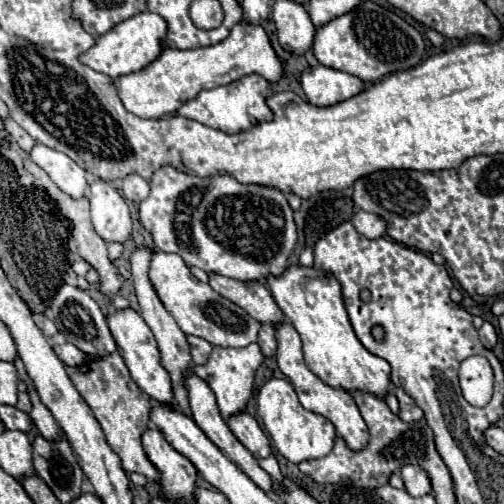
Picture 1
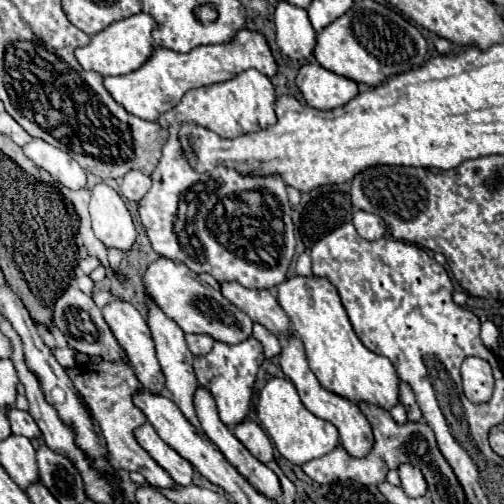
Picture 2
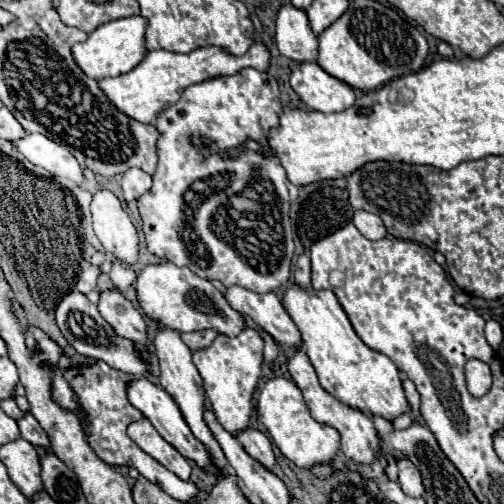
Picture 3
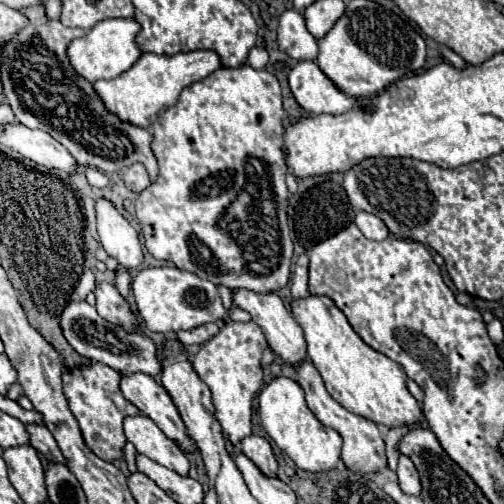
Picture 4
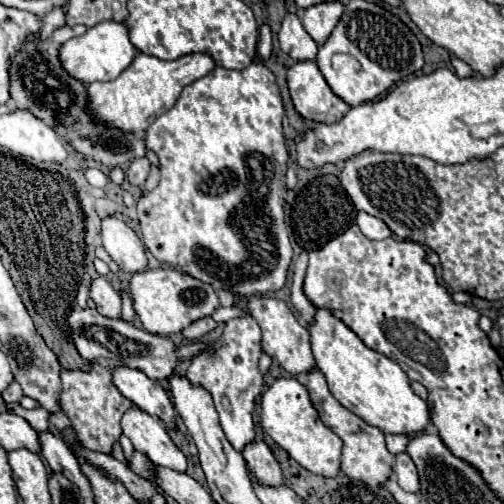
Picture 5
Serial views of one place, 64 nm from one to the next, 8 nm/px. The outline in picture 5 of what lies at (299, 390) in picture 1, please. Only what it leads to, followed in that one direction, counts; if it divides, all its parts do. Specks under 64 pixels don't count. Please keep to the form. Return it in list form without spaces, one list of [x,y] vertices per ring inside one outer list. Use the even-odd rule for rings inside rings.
[[[312,368],[310,372],[306,372],[306,390],[310,394],[310,402],[316,408],[316,412],[320,414],[320,420],[334,430],[334,434],[338,434],[344,442],[342,446],[342,472],[354,480],[366,482],[368,486],[382,486],[392,470],[394,464],[394,456],[386,450],[384,444],[384,434],[380,428],[366,424],[362,418],[358,418],[356,414],[352,414],[350,410],[346,410],[328,390],[324,374],[318,368]]]

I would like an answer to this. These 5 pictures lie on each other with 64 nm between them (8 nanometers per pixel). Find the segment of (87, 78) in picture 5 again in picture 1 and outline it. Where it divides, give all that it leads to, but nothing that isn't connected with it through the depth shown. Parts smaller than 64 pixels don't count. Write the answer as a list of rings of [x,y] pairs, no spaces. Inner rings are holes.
[[[142,12],[142,14],[136,14],[136,16],[120,22],[110,32],[100,36],[96,40],[96,44],[80,56],[80,62],[90,66],[92,70],[108,74],[112,78],[126,76],[126,74],[132,74],[132,72],[146,68],[148,64],[152,64],[162,54],[166,34],[168,34],[168,24],[160,14]]]

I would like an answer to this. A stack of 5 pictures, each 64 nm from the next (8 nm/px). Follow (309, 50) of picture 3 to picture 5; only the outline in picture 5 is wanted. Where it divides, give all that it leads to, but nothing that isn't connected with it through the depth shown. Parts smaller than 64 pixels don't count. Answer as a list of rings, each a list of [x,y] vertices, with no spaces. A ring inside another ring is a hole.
[[[286,14],[278,32],[280,50],[292,56],[294,60],[314,60],[318,54],[318,44],[304,30],[296,14]]]

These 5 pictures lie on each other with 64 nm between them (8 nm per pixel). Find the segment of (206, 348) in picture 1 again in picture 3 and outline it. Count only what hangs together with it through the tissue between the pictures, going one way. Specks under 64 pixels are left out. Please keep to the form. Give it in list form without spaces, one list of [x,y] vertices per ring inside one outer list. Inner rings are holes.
[[[204,330],[204,332],[190,332],[190,334],[182,334],[182,340],[184,340],[184,344],[188,344],[188,348],[190,348],[192,352],[208,348],[208,346],[210,346],[210,344],[214,342],[214,338],[216,338],[216,332],[212,332],[212,330]]]

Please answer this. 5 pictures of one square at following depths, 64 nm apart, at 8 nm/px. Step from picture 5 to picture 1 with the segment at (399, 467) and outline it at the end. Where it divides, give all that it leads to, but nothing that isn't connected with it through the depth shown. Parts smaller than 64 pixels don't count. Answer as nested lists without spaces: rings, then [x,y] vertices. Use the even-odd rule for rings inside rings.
[[[404,466],[402,468],[402,480],[406,484],[406,492],[410,496],[426,496],[432,492],[432,484],[430,484],[430,478],[428,478],[428,472],[422,470],[420,466]]]

